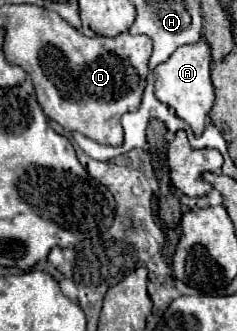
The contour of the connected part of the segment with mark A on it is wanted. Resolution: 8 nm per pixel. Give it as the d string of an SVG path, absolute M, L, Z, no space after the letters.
M203 39L199 43L179 47L165 63L157 65L153 71L155 97L161 103L165 103L167 107L171 107L179 119L189 123L195 137L199 137L203 133L207 115L209 115L209 111L213 107L213 99L215 99L209 71L211 71L211 51Z

